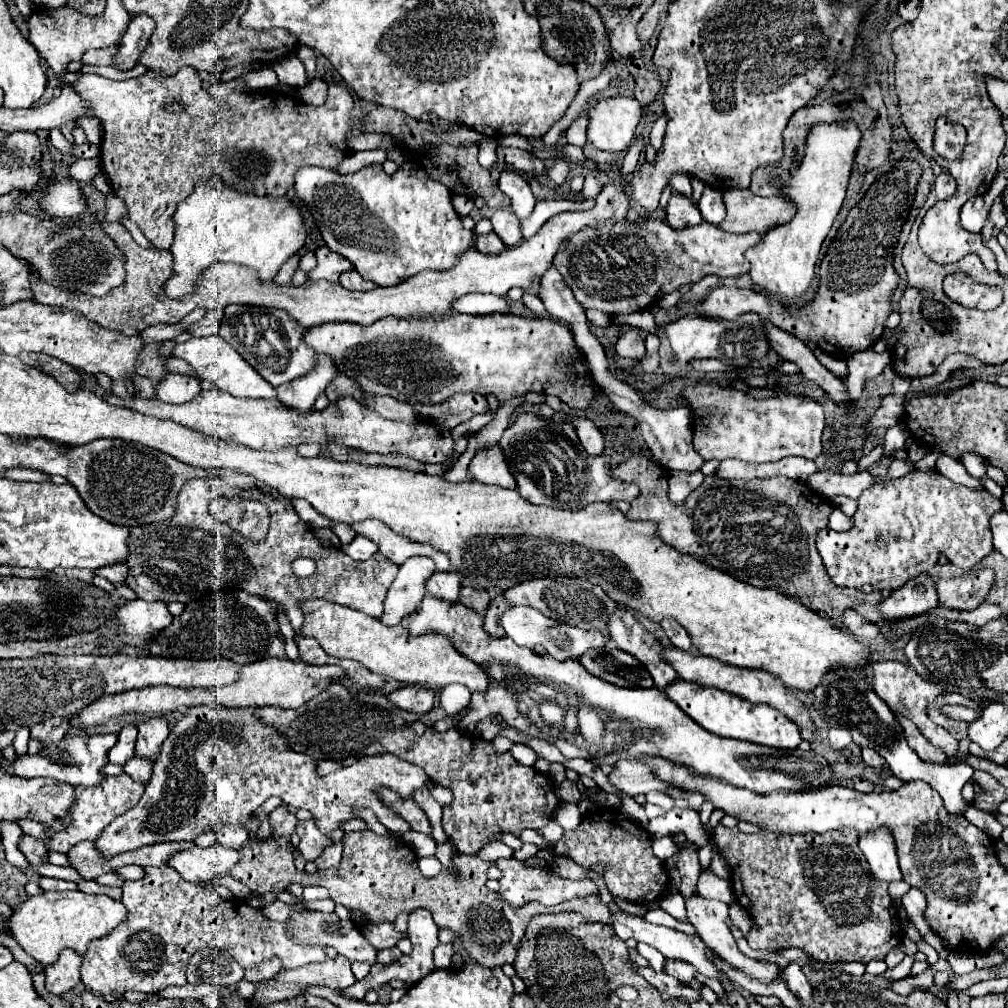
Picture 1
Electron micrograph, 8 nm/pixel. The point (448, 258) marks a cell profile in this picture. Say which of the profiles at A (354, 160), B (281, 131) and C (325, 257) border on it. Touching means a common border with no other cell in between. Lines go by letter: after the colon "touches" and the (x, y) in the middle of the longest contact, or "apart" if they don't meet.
A: touches (358, 169)
B: touches (310, 165)
C: touches (339, 254)

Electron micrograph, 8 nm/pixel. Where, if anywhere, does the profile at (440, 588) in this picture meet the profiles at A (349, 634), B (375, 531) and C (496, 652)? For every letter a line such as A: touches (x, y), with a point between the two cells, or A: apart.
A: apart
B: touches (443, 571)
C: touches (440, 599)

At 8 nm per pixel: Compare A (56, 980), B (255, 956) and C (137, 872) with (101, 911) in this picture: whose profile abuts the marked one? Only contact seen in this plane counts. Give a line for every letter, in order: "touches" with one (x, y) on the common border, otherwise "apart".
A: touches (61, 952)
B: touches (112, 929)
C: apart

